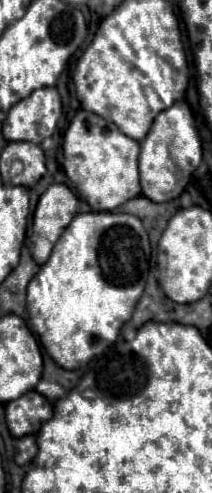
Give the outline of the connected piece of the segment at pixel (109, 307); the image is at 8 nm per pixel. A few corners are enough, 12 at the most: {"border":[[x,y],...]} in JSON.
{"border":[[81,213],[27,285],[63,369],[111,347],[143,295],[139,217]]}

